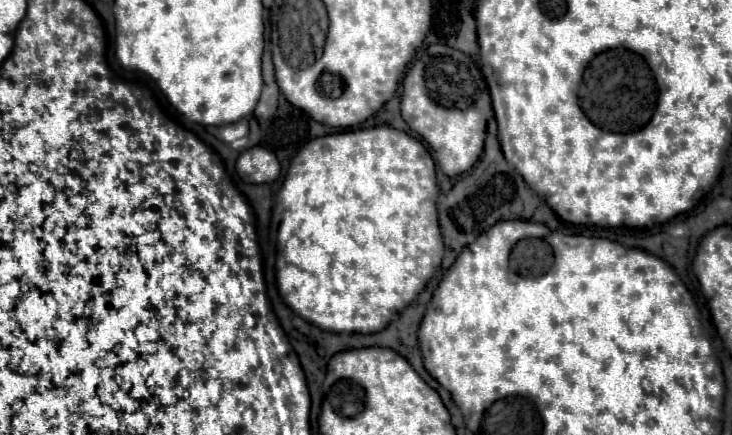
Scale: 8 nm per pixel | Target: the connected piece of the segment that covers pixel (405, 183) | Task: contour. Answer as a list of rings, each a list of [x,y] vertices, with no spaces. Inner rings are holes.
[[[375,126],[365,130],[347,130],[335,134],[327,134],[323,138],[315,138],[307,142],[291,160],[287,176],[276,196],[271,224],[275,224],[275,250],[273,258],[264,260],[266,268],[276,271],[276,281],[281,298],[285,304],[295,310],[307,322],[319,326],[329,332],[359,332],[371,334],[383,330],[405,306],[409,306],[417,294],[425,288],[433,272],[439,268],[443,258],[443,238],[437,222],[437,180],[435,180],[435,164],[427,148],[413,136],[395,130],[391,126]]]

